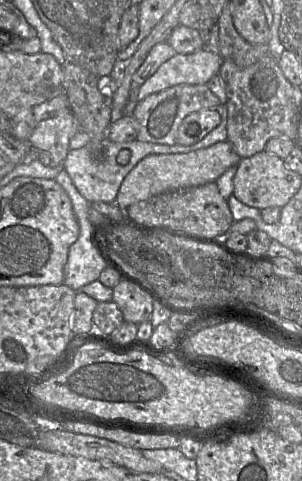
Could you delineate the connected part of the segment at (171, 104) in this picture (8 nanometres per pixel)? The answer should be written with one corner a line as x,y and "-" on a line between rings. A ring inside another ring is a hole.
207,85
199,87
174,87
149,95
140,101
133,111
139,124
137,141
172,146
177,142
178,130
187,116
203,109
217,110
217,97

